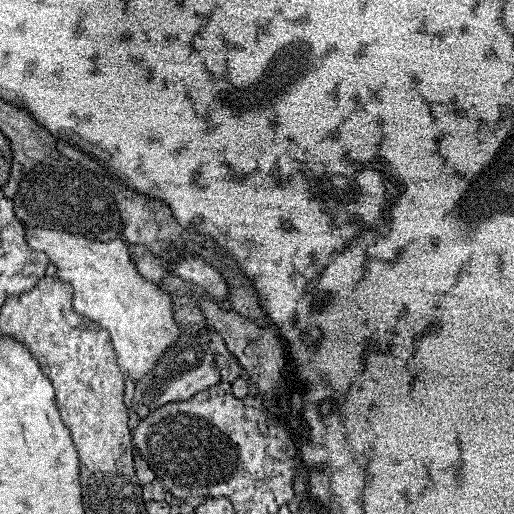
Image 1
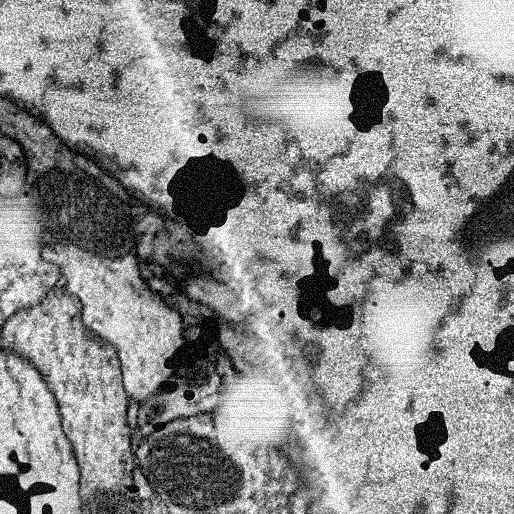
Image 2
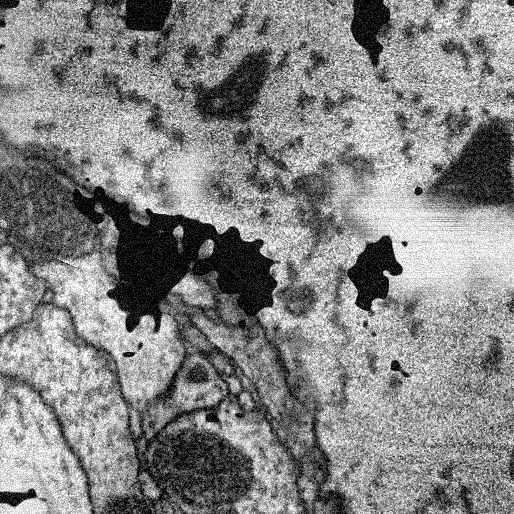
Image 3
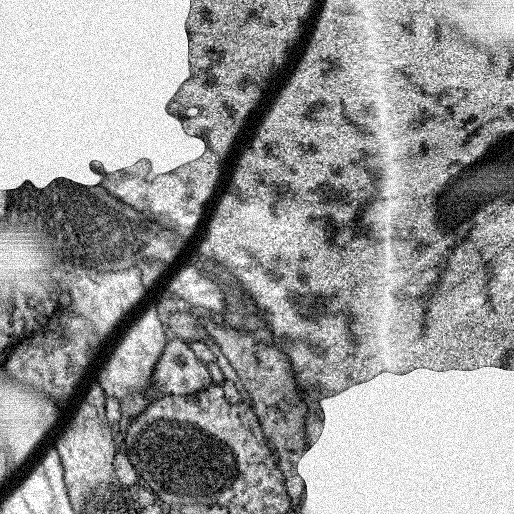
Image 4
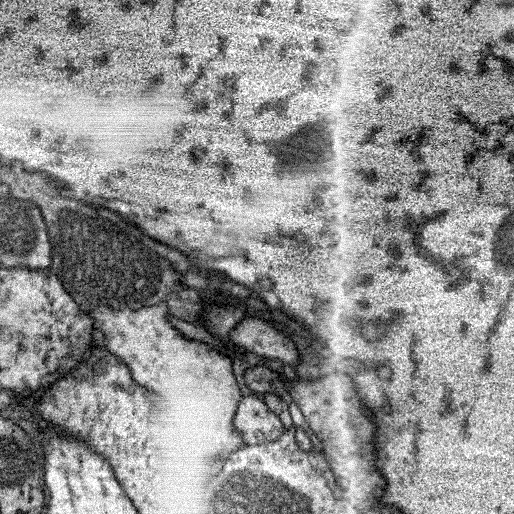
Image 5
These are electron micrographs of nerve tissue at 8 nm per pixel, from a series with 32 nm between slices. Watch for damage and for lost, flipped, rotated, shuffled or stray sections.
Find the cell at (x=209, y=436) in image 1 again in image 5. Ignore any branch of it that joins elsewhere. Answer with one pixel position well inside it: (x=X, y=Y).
(x=271, y=497)

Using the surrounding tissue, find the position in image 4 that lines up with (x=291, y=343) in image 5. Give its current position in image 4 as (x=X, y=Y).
(x=223, y=293)

